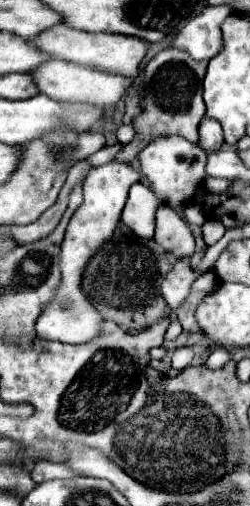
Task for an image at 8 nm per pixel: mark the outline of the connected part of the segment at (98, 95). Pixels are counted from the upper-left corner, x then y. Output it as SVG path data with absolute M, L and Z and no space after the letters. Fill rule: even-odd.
M65 60L43 62L43 66L39 66L39 70L31 70L27 74L31 74L31 78L35 82L35 88L41 94L47 94L49 98L55 98L59 102L89 102L93 106L115 104L127 92L127 86L131 82L125 76L99 72L99 70L93 70L89 66L79 66L79 64L65 62Z

